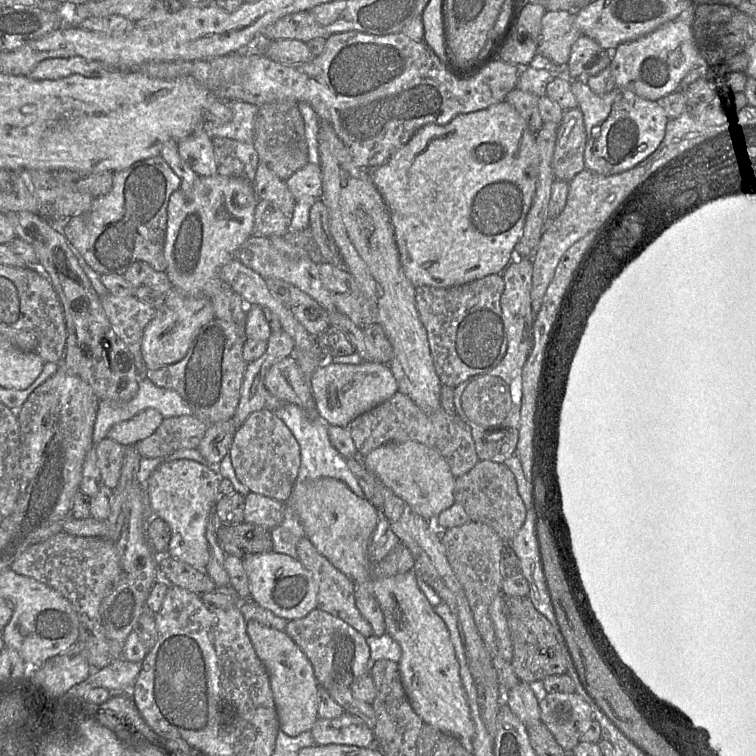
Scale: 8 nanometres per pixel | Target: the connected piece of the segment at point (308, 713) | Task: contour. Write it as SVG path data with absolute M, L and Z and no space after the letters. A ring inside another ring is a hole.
M247 621L247 634L268 673L280 729L291 737L310 731L318 720L318 682L308 657L286 632L258 621Z

